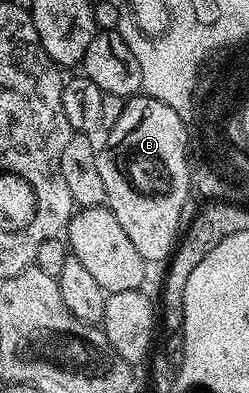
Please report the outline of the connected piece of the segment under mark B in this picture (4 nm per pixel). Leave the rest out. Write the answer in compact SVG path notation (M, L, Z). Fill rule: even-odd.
M135 96L125 101L122 116L118 116L114 125L107 127L106 133L108 139L105 140L104 147L99 147L96 163L98 176L102 176L102 185L106 188L104 201L108 209L114 212L114 216L118 216L118 224L122 224L126 236L130 236L134 248L138 248L145 262L171 259L182 230L180 217L184 214L188 193L192 194L194 190L188 162L188 126L185 119L178 112L174 112L174 108L162 104L162 100Z

